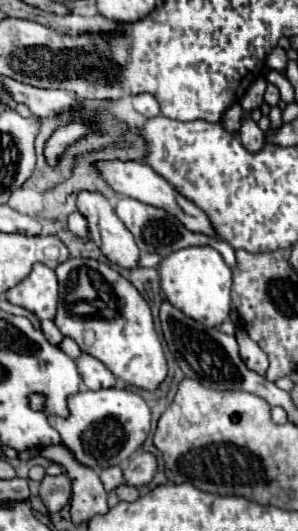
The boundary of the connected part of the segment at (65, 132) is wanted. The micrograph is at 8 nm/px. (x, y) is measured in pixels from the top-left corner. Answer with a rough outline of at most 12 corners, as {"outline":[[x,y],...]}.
{"outline":[[76,122],[56,130],[46,144],[46,160],[56,164],[68,144],[90,132]]}

